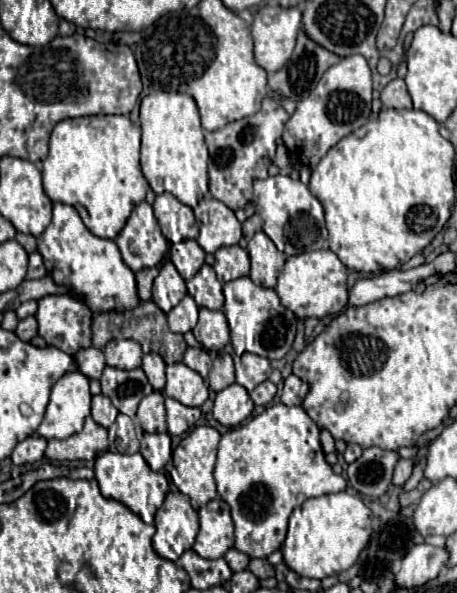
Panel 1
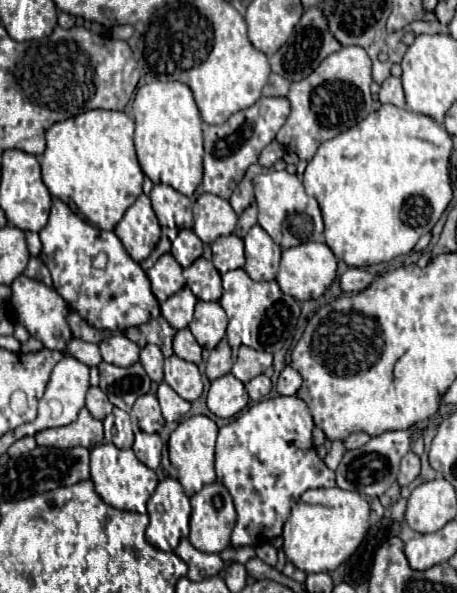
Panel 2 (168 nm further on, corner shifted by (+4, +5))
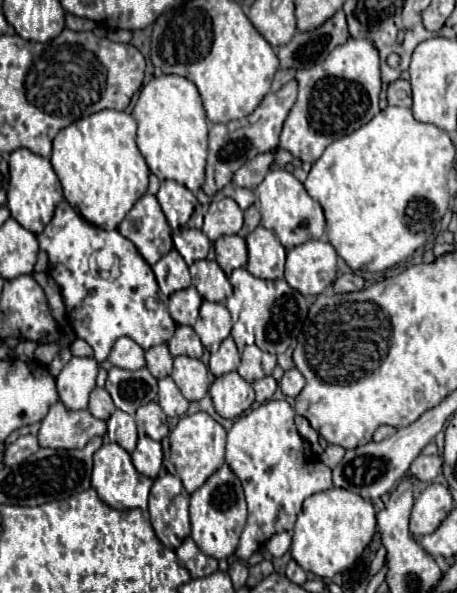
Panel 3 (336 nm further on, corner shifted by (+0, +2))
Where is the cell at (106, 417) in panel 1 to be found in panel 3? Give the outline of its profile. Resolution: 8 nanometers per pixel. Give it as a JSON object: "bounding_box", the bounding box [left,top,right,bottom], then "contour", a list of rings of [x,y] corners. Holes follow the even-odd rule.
{"bounding_box":[89,388,115,420],"contour":[[[95,388],[89,396],[89,412],[99,420],[107,420],[113,410],[115,410],[115,404],[109,392],[105,388]]]}

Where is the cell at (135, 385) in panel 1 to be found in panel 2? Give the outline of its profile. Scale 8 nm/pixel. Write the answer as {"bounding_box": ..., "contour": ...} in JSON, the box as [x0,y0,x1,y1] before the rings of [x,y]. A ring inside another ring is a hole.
{"bounding_box":[99,361,151,411],"contour":[[[103,361],[99,363],[99,375],[101,391],[115,407],[123,411],[131,411],[135,399],[149,393],[151,389],[151,379],[147,377],[141,363],[135,363],[131,367],[117,367]]]}

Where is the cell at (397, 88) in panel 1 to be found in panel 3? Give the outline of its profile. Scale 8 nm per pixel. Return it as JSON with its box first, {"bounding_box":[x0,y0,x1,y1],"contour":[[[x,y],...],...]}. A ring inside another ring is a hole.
{"bounding_box":[387,80,411,106],"contour":[[[395,80],[389,84],[387,88],[387,102],[395,104],[395,106],[411,106],[411,86],[407,80]]]}

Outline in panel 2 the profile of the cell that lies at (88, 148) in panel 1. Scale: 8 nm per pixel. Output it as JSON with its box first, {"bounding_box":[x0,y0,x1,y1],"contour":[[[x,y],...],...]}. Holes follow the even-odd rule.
{"bounding_box":[41,109,143,231],"contour":[[[91,109],[51,125],[45,133],[47,149],[41,177],[53,197],[59,197],[97,229],[113,231],[123,213],[141,195],[143,171],[133,147],[135,123],[123,111]]]}

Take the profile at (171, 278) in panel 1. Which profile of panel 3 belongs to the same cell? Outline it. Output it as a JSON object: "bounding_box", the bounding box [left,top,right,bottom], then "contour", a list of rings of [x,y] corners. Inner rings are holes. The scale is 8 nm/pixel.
{"bounding_box":[153,248,191,296],"contour":[[[175,248],[153,266],[153,272],[155,272],[159,288],[165,296],[191,286],[191,274],[187,270],[187,264]]]}

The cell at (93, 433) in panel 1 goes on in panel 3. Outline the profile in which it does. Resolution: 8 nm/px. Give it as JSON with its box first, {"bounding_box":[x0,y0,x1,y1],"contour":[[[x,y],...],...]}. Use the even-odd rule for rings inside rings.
{"bounding_box":[39,402,107,448],"contour":[[[61,402],[49,408],[41,428],[39,446],[43,448],[83,448],[93,436],[105,436],[107,424],[91,416],[89,410],[67,410]]]}

